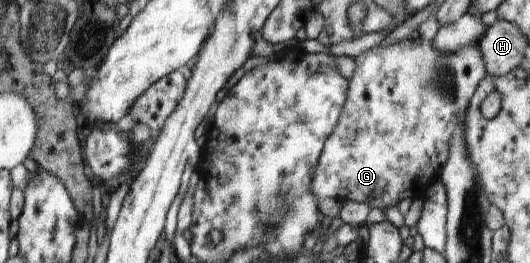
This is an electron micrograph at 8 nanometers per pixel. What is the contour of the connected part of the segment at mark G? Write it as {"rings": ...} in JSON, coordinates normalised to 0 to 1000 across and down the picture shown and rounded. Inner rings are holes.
{"rings":[[[766,141],[762,152],[738,167],[717,167],[692,186],[685,205],[666,217],[672,255],[664,293],[657,300],[653,376],[636,468],[636,479],[623,506],[621,525],[609,551],[600,627],[594,627],[592,673],[589,677],[589,734],[598,764],[615,749],[632,749],[649,768],[660,757],[664,768],[687,768],[694,787],[728,802],[738,779],[753,776],[760,757],[802,757],[808,741],[808,715],[832,688],[832,650],[847,593],[847,536],[860,479],[870,468],[879,430],[889,369],[906,316],[906,304],[919,281],[909,224],[909,205],[900,167],[872,175],[862,194],[842,198],[823,186],[815,163],[792,141],[787,152]]]}

